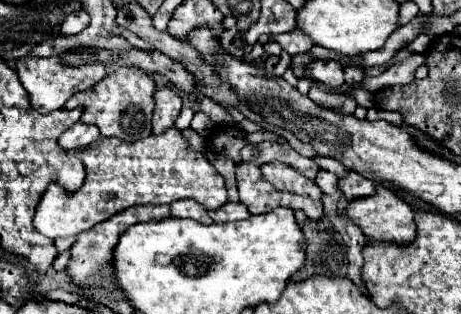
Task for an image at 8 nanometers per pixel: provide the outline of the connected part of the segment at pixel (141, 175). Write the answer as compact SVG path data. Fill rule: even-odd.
M175 126L159 136L151 134L137 142L121 142L115 138L101 138L87 148L73 150L73 156L77 156L85 164L87 176L85 176L83 186L75 194L67 194L57 184L51 184L41 198L37 212L35 212L35 220L33 220L35 228L43 236L49 236L53 240L77 236L77 234L93 228L95 224L109 220L117 212L123 212L123 210L127 210L131 206L139 206L139 204L171 204L175 200L191 198L191 200L197 200L199 204L203 204L207 210L215 210L229 202L225 178L211 166L211 162L207 160L207 156L203 152L195 152L189 146L189 142L183 138L183 134Z

